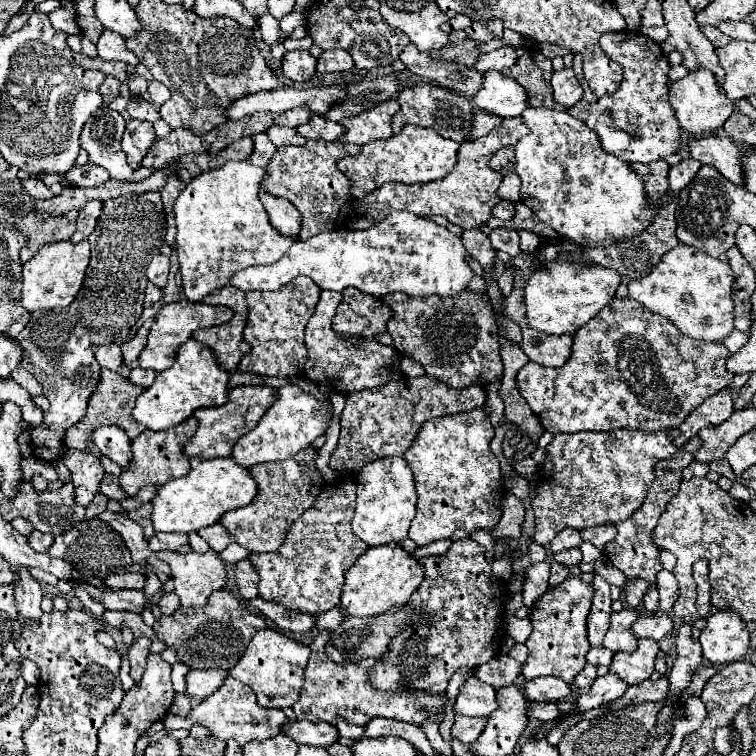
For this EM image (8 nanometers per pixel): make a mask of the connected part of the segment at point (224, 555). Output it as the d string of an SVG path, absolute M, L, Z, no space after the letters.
M228 544L228 548L226 548L224 552L220 552L220 560L230 566L230 564L234 564L234 562L238 562L238 560L244 560L248 554L250 554L250 552L244 550L244 548L240 548L238 544Z

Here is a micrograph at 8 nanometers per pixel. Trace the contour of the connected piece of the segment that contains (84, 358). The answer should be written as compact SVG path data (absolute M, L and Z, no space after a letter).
M130 192L102 202L102 214L98 218L98 224L94 232L88 236L92 246L92 258L86 272L84 288L68 308L36 310L26 328L16 336L24 348L24 360L20 366L28 370L42 384L44 396L50 400L50 410L44 414L44 422L30 430L34 452L38 458L46 462L56 462L64 448L66 428L82 420L92 388L96 388L96 378L100 378L100 364L94 358L94 348L118 340L130 340L136 334L138 328L136 322L142 316L144 290L148 284L146 268L152 256L160 252L164 236L166 236L166 212L160 200L160 192L142 192L142 194Z

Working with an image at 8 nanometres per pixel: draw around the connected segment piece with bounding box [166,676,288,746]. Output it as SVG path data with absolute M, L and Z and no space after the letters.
M226 676L224 684L216 692L206 696L196 708L192 708L192 712L186 718L168 714L166 716L166 730L174 730L174 728L190 730L194 724L200 724L200 726L206 726L208 730L212 730L212 734L216 738L220 738L224 742L226 740L236 740L242 746L242 744L252 742L252 740L260 742L260 740L278 736L286 722L288 722L288 716L282 710L260 708L256 704L256 694L252 692L252 688L248 688L246 684L240 684L232 676Z

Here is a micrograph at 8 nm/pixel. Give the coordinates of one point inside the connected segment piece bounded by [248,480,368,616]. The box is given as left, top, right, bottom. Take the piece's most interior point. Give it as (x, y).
(306, 573)

